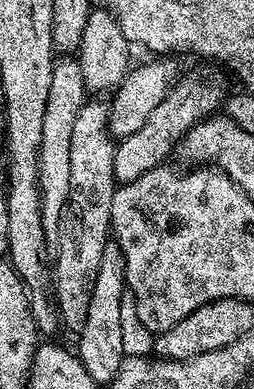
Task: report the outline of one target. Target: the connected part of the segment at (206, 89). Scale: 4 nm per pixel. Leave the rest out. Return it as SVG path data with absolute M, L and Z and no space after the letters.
M194 73L191 77L183 76L166 94L166 98L148 115L148 123L135 131L133 135L121 138L114 147L114 180L127 185L140 175L159 168L169 153L173 154L178 148L184 134L196 123L215 116L223 108L228 97L226 85L218 73Z

